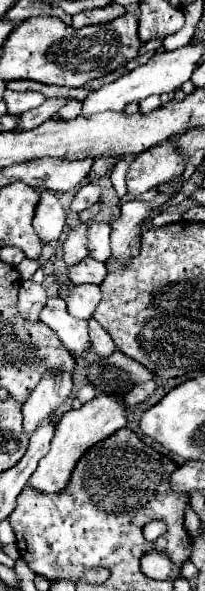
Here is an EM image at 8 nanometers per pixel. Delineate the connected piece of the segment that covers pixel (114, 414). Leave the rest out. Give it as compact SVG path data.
M99 394L93 400L85 402L79 410L65 412L61 416L61 420L57 422L49 454L39 460L39 466L37 466L37 470L31 476L27 486L33 486L41 492L59 492L59 490L63 490L69 482L69 476L71 476L71 470L73 470L75 462L83 456L83 452L87 448L91 448L93 444L97 444L99 440L111 436L113 432L117 432L125 424L127 424L125 404L119 398L111 396L111 394Z

